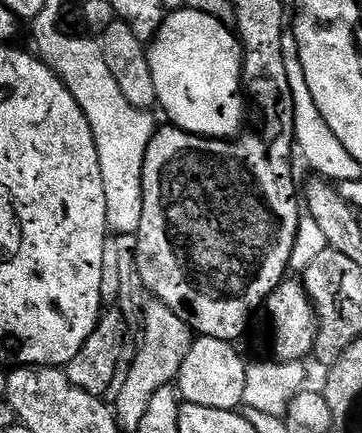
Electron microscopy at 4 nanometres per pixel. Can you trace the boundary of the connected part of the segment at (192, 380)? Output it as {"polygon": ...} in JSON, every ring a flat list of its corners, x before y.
{"polygon":[[197,337,190,342,175,380,176,390,184,402,228,411,238,410,244,404,247,363,233,347,236,346,224,339]]}

